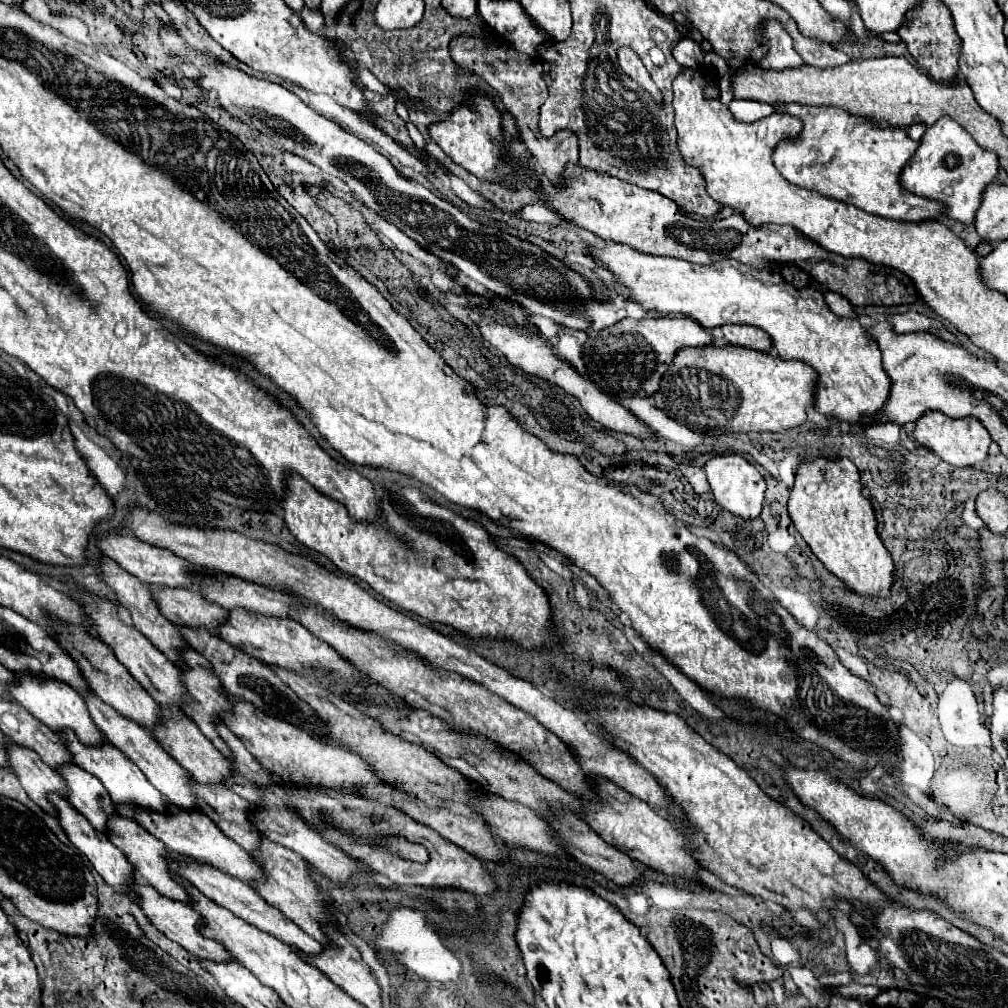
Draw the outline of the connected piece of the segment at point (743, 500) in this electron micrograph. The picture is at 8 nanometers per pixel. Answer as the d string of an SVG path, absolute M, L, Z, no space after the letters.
M739 454L713 456L711 460L705 462L705 470L707 470L707 478L711 484L715 502L721 508L725 508L741 518L757 518L761 514L767 484L765 484L765 478L759 474L759 470L753 464L749 464L743 456L739 456Z

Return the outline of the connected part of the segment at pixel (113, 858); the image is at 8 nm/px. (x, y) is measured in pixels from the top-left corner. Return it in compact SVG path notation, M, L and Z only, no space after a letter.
M49 794L49 802L53 804L53 808L57 810L57 818L59 818L59 824L63 828L63 832L67 834L67 838L71 840L71 844L83 852L87 856L87 860L93 864L93 868L101 874L101 878L105 882L109 882L109 886L113 886L117 892L125 894L125 878L129 878L129 874L135 874L133 868L127 866L127 858L121 850L117 850L117 846L113 846L109 842L109 838L105 838L103 832L99 830L93 830L93 826L89 826L89 822L85 822L85 818L81 818L81 814L77 814L77 810L73 806L69 806L67 800L59 798L57 794Z

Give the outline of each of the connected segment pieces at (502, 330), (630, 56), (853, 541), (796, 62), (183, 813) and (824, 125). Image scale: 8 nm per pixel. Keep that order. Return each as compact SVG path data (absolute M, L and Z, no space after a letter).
M481 312L481 320L479 320L479 330L483 334L483 338L487 342L491 342L495 348L499 348L505 358L525 370L527 374L535 374L543 380L549 380L551 384L561 386L565 392L573 394L575 398L579 398L581 406L585 408L585 412L599 424L603 424L609 430L615 432L625 432L625 434L633 434L637 438L651 438L653 432L647 428L645 422L641 422L635 414L631 414L627 408L623 408L619 402L615 402L611 396L607 396L605 392L601 392L589 378L581 376L575 368L569 368L569 364L561 362L559 358L553 358L553 352L549 350L549 346L545 346L545 342L541 342L541 338L537 338L537 330L533 328L533 338L529 338L529 334L517 334L517 330L513 330L513 326L501 326L499 322L493 322L493 318L489 318L485 312Z
M621 48L621 54L617 54L617 62L623 68L623 72L631 78L633 78L633 68L643 68L643 62L629 48Z
M817 458L811 464L801 464L787 510L797 532L831 574L845 580L857 594L889 594L895 566L877 534L875 510L871 500L863 496L861 474L849 458Z
M765 22L763 34L769 40L769 54L765 60L759 62L761 68L771 68L771 70L783 70L783 68L793 68L793 66L803 66L801 58L797 58L793 50L793 40L785 30L781 30L779 22Z
M115 804L115 812L125 818L135 818L137 822L141 822L145 830L149 830L155 838L159 838L169 850L181 856L189 856L197 862L217 866L219 870L225 870L227 874L239 878L241 882L261 882L263 878L261 870L253 866L253 858L249 858L249 852L241 850L241 846L237 846L231 838L225 838L225 834L221 834L221 830L217 828L217 824L211 818L207 818L205 814L201 814L199 810L181 810L169 804L165 812L155 812L155 810L147 810L147 808L133 806L133 804L131 806Z
M788 103L785 111L803 120L801 136L781 142L773 158L777 170L789 182L901 222L925 222L945 216L945 206L941 202L915 196L899 182L903 166L919 146L919 142L909 138L907 130L899 126L873 126L869 118L851 116L832 106Z

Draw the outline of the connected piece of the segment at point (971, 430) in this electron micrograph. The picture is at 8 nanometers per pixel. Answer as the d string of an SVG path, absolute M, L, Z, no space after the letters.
M927 412L925 416L921 416L917 420L913 434L921 446L931 448L939 458L943 458L945 462L959 466L959 468L967 468L967 466L975 466L975 464L983 462L987 458L987 448L991 444L989 432L975 418L953 420L941 412Z

